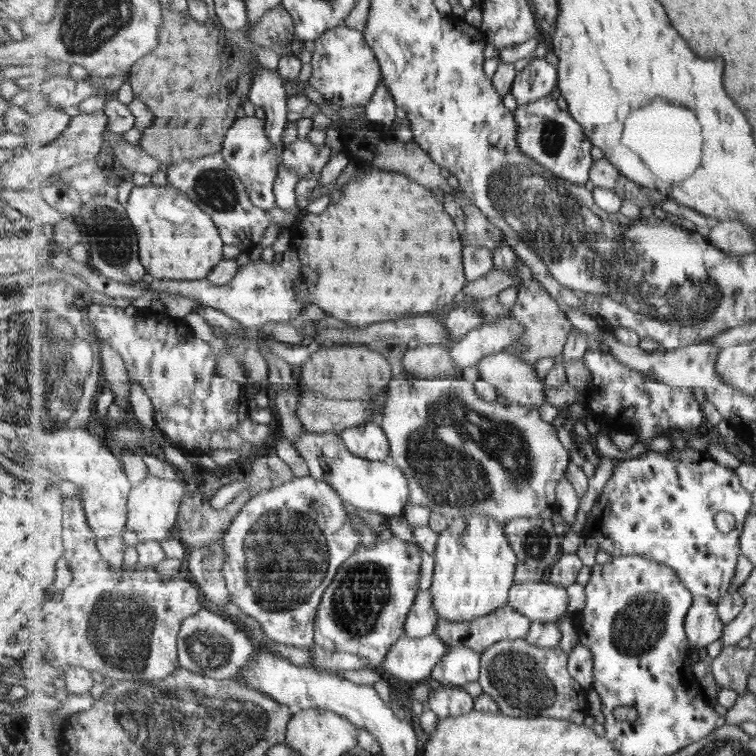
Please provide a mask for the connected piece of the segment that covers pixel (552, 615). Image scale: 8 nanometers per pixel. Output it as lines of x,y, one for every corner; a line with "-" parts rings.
546,580
539,583
515,583
511,587
508,604
527,615
532,622
555,623
564,616
572,616
567,611
567,590

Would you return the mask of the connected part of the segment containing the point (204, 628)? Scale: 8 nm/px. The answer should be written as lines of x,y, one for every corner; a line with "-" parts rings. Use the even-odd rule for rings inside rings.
205,605
197,614
183,621
178,636
178,653
181,668
213,678
235,677
254,654
255,646
248,632
239,629
236,621
229,616
215,614
211,606

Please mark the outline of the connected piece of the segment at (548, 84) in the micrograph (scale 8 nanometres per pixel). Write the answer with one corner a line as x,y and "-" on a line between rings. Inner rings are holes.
531,58
529,63
518,71
511,94
518,104
526,105
537,99
549,97
557,86
557,67
545,58

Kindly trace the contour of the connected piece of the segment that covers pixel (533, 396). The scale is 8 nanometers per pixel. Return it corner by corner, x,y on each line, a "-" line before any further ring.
499,352
477,362
479,379
488,381
507,400
527,406
543,406
546,385
531,364
517,356

